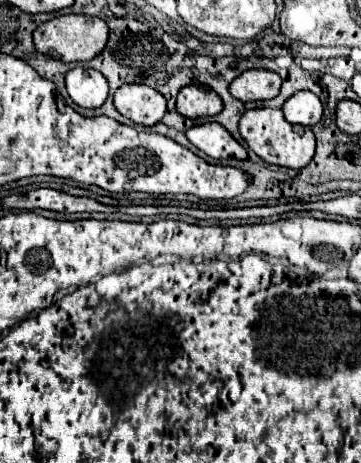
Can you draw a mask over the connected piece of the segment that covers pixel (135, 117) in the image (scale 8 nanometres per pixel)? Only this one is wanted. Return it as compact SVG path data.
M144 84L120 86L114 94L114 106L124 118L148 128L158 124L166 114L164 96Z

